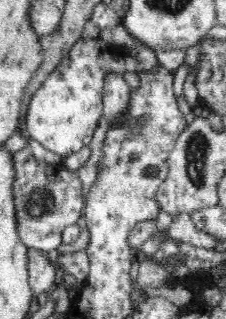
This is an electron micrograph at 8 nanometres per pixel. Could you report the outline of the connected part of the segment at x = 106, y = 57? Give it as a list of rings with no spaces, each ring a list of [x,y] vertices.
[[[104,36],[79,39],[67,52],[67,56],[55,66],[55,70],[47,76],[47,80],[35,90],[25,107],[26,129],[30,137],[37,140],[43,148],[59,154],[62,158],[79,152],[90,142],[104,114],[103,82],[107,74],[117,70],[119,75],[123,72],[139,75],[143,72],[153,72],[157,66],[159,61],[155,51],[145,45],[115,45]]]

